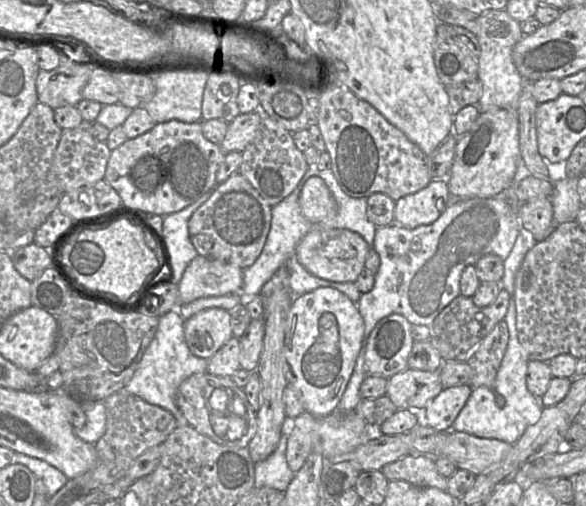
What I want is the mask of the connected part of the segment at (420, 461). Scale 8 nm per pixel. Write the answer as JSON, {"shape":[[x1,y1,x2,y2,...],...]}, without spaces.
{"shape":[[409,454,382,468,389,481,404,480,425,488,447,490,448,478,442,476,436,467,435,457,426,454]]}

